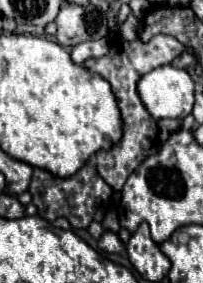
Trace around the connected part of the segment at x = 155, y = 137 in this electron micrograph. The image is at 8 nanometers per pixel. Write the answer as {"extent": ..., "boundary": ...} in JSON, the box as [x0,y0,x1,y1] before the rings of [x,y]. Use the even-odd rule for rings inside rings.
{"extent":[85,35,185,191],"boundary":[[[115,35],[109,43],[109,53],[99,57],[99,59],[89,59],[85,61],[85,67],[99,73],[101,77],[105,77],[111,83],[111,89],[119,101],[121,107],[121,117],[123,117],[123,139],[111,147],[109,151],[99,151],[93,159],[97,173],[103,177],[103,181],[107,181],[107,185],[111,185],[115,191],[121,191],[123,183],[127,181],[127,177],[151,155],[157,153],[161,149],[161,145],[183,127],[183,119],[155,119],[147,113],[139,93],[137,93],[137,83],[143,75],[147,75],[151,69],[157,69],[161,65],[169,65],[173,63],[173,59],[177,59],[181,53],[185,51],[185,47],[171,35],[155,35],[151,41],[143,43],[141,39],[135,41],[127,41],[121,35]]]}

